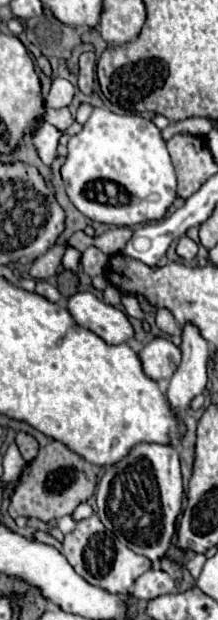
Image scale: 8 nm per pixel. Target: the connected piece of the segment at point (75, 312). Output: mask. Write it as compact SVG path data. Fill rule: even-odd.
M89 291L75 293L73 297L69 297L67 305L69 313L79 325L91 329L109 345L127 343L135 337L135 329L129 323L127 315L121 309L103 303Z

